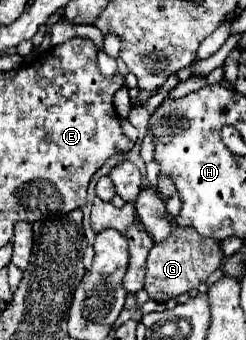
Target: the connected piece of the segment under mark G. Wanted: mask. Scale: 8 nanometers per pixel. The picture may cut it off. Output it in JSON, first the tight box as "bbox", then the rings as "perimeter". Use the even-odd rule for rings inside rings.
{"bbox":[144,228,222,302],"perimeter":[[[172,228],[164,244],[156,244],[146,260],[146,282],[144,290],[150,300],[166,302],[182,292],[196,290],[208,280],[208,276],[222,264],[222,252],[218,240],[204,240],[194,228]]]}

